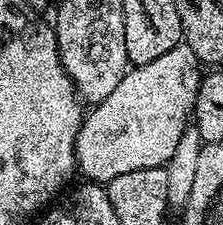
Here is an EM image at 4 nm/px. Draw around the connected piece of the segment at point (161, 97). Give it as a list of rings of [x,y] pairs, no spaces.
[[[183,42],[153,62],[127,70],[113,93],[95,105],[81,121],[75,138],[79,172],[89,181],[107,184],[121,174],[167,164],[188,126],[201,79],[202,65]]]

